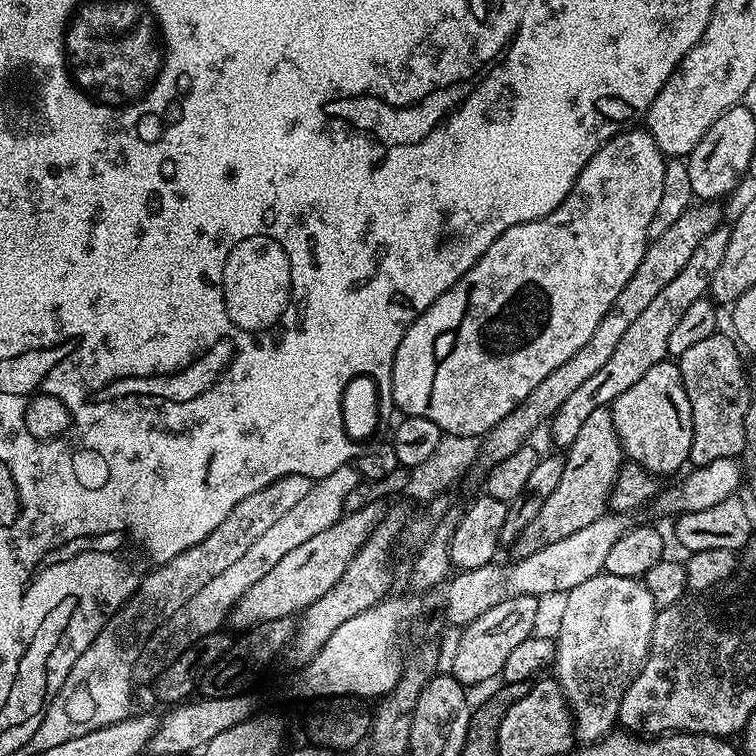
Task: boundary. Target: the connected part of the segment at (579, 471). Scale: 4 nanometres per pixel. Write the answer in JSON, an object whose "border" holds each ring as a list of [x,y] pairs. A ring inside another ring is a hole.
{"border":[[[611,407],[593,410],[582,422],[582,430],[578,430],[578,438],[566,450],[562,482],[558,482],[558,490],[542,502],[542,510],[538,510],[534,522],[518,534],[514,545],[517,557],[523,558],[534,554],[534,550],[542,550],[542,546],[551,546],[561,538],[567,538],[578,530],[590,526],[599,516],[609,511],[608,499],[610,490],[618,478],[620,468],[626,457],[624,447],[620,444],[618,434],[614,430],[614,418]]]}

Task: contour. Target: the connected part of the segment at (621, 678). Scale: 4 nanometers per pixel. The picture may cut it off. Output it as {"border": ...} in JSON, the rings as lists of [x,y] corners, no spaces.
{"border":[[[609,572],[574,586],[563,600],[560,633],[554,636],[554,678],[568,699],[575,739],[581,745],[595,744],[617,727],[622,698],[648,657],[658,609],[643,579],[618,578]]]}

